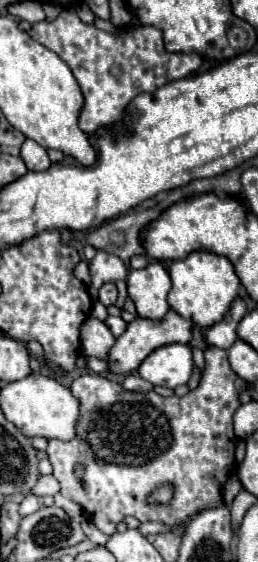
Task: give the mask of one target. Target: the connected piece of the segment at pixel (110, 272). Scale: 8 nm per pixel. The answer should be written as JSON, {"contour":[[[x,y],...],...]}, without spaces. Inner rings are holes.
{"contour":[[[99,250],[93,260],[89,260],[89,274],[91,274],[91,298],[93,301],[98,300],[98,290],[105,282],[117,282],[125,280],[127,268],[121,258],[107,254]]]}

